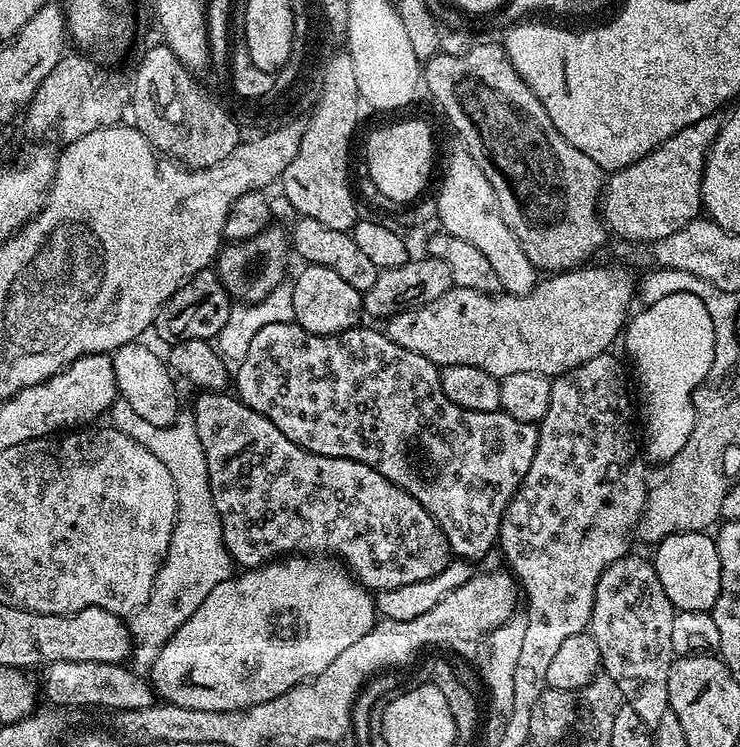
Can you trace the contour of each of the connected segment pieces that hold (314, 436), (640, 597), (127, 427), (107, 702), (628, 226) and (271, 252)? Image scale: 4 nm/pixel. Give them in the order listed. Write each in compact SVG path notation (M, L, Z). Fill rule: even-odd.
M274 322L262 326L262 330L258 330L258 334L254 334L253 340L250 341L250 350L246 350L246 358L242 358L235 365L235 395L258 414L270 418L270 422L274 422L274 426L278 426L278 430L282 430L282 434L290 438L290 442L305 448L307 452L330 458L347 458L378 470L378 474L382 474L390 483L398 485L414 498L418 498L418 502L422 502L424 509L436 519L438 526L446 534L453 557L461 556L464 560L483 561L484 555L493 551L500 535L500 523L504 512L514 498L514 494L520 489L520 483L526 478L526 470L530 470L530 462L534 462L534 450L538 446L537 425L518 422L505 412L475 412L453 404L442 388L440 368L437 365L422 358L422 354L414 354L414 350L406 350L398 346L388 337L387 331L380 329L379 332L376 328L364 327L347 328L344 332L336 333L335 336L319 336L308 332L301 324L295 322L290 324Z
M635 554L608 566L595 587L588 630L598 644L603 673L618 686L621 701L651 728L670 710L669 672L675 659L671 627L675 613L655 565Z
M117 398L110 409L111 427L122 434L134 438L136 444L146 446L166 470L170 470L170 478L174 478L176 491L176 521L172 523L170 546L166 550L166 558L154 578L154 586L150 590L150 598L133 612L130 617L130 631L137 649L151 658L160 651L170 637L176 633L202 606L202 601L218 586L218 582L226 582L234 574L232 556L226 550L220 515L214 510L214 498L210 494L210 478L206 470L206 454L202 450L202 441L198 438L196 419L191 411L184 410L170 426L159 428L150 426L143 418L138 418L134 410L130 410L130 402Z
M56 662L47 665L44 676L40 678L42 692L56 706L76 708L78 706L100 706L110 709L110 712L129 712L130 710L142 710L156 702L155 691L144 679L128 669L127 665L98 662Z
M716 114L702 118L678 130L678 134L666 138L666 142L646 154L637 164L620 168L607 177L602 193L602 219L613 237L621 236L624 240L648 246L662 238L670 238L670 234L682 230L682 226L701 215L700 179L704 176L704 163L707 162L708 152L720 132L721 123L721 117Z
M275 226L263 228L254 238L234 240L221 247L215 261L214 271L220 285L233 301L240 304L256 304L284 279L290 257L290 236Z

